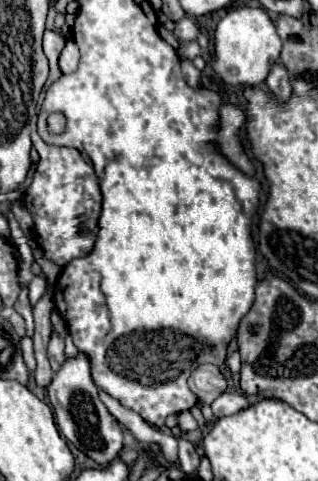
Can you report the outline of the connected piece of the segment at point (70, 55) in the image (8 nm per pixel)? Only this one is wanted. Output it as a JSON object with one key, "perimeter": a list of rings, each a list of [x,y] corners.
{"perimeter":[[[67,41],[65,49],[59,55],[59,69],[61,73],[73,73],[79,65],[80,52],[73,41]]]}

